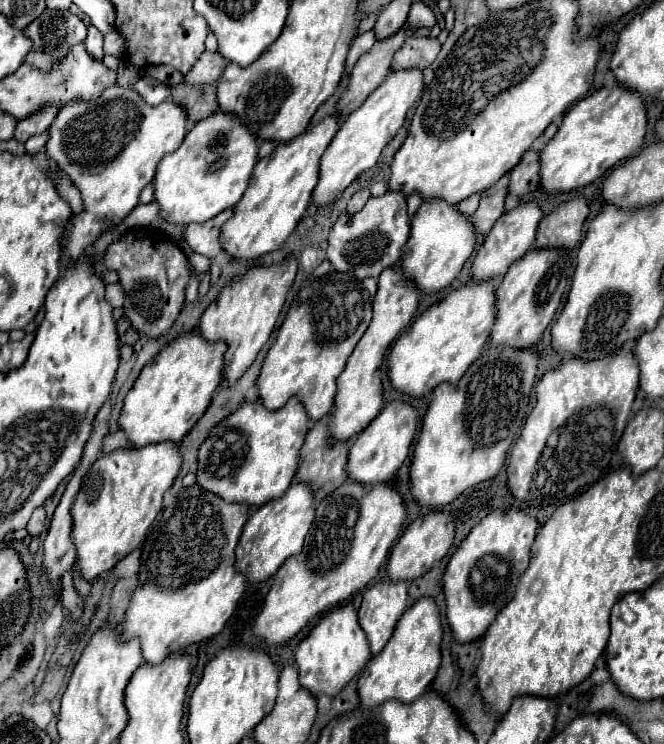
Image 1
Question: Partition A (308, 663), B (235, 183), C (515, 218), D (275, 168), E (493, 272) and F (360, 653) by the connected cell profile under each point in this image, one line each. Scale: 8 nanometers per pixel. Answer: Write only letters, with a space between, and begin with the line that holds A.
A F
B
C E
D

